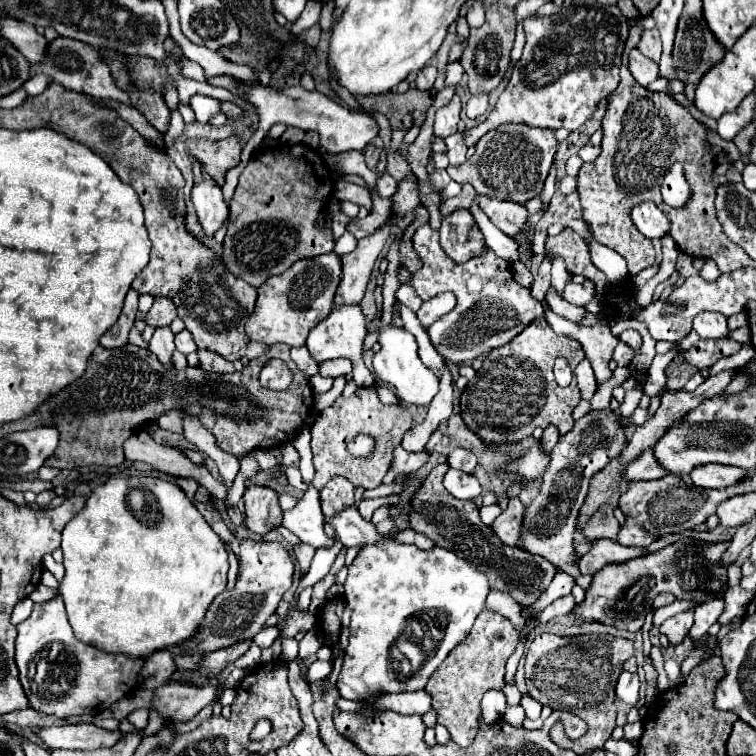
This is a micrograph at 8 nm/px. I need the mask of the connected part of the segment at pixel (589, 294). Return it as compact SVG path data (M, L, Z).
M585 280L585 284L573 284L569 282L565 286L565 292L563 292L563 298L575 306L587 306L589 300L595 296L595 284L591 280Z

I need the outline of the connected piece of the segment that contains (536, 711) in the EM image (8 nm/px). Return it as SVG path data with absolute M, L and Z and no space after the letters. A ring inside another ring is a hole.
M529 694L522 696L520 704L528 718L535 720L540 717L542 705L531 698Z

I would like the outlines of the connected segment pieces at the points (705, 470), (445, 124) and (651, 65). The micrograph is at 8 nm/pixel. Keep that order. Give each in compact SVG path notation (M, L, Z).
M705 464L691 472L691 480L699 488L727 488L735 486L739 478L747 474L745 470L739 470L735 466L721 466L721 464Z
M455 94L447 106L437 110L435 114L435 136L447 138L457 132L457 122L459 122L459 112L461 112L461 98Z
M637 48L631 50L631 54L629 54L629 70L631 70L633 78L643 86L647 86L659 78L659 64L645 58Z

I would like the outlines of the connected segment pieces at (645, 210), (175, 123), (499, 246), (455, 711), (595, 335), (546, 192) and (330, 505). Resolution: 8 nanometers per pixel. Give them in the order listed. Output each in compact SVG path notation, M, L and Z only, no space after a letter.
M653 202L633 206L631 220L637 226L637 230L647 238L661 238L669 232L669 220Z
M171 110L169 130L167 130L167 136L163 138L165 140L165 148L171 148L177 142L177 138L183 134L183 128L185 128L185 124L183 124L181 114L179 114L178 110Z
M473 205L469 211L480 227L488 247L497 256L505 258L509 262L512 261L512 263L519 260L519 251L512 238L495 227L477 205Z
M483 610L475 620L467 640L451 650L447 660L433 672L431 680L427 682L425 690L433 696L433 708L439 714L437 722L451 732L451 740L459 746L467 748L477 734L481 696L491 688L499 690L503 686L505 662L515 650L515 640L519 640L519 634L507 618Z
M547 312L547 322L553 326L553 330L557 334L567 334L575 340L579 340L579 344L585 350L587 360L591 362L593 370L595 370L595 378L599 384L605 384L607 380L611 380L613 372L609 370L609 360L613 356L615 346L619 344L619 338L611 334L609 326L579 326L573 322L567 322L565 318Z
M549 172L548 178L544 182L544 187L540 193L540 197L545 205L549 204L555 192L556 172Z
M331 478L327 486L321 490L321 508L325 518L337 514L339 510L355 502L353 492L355 492L355 486L351 486L347 478Z

